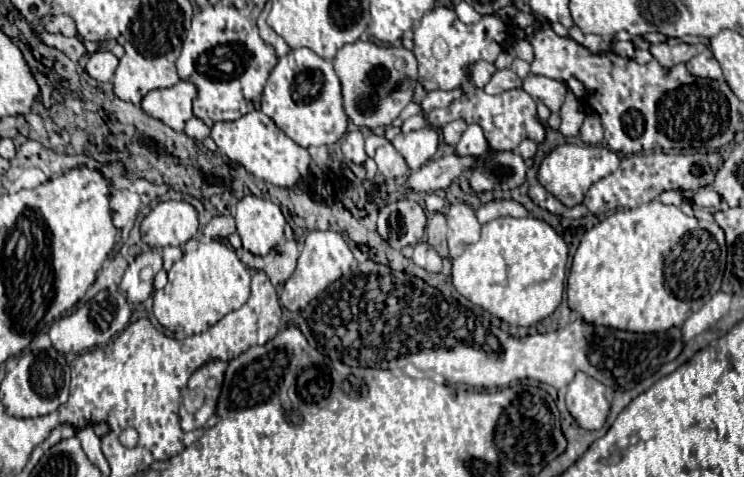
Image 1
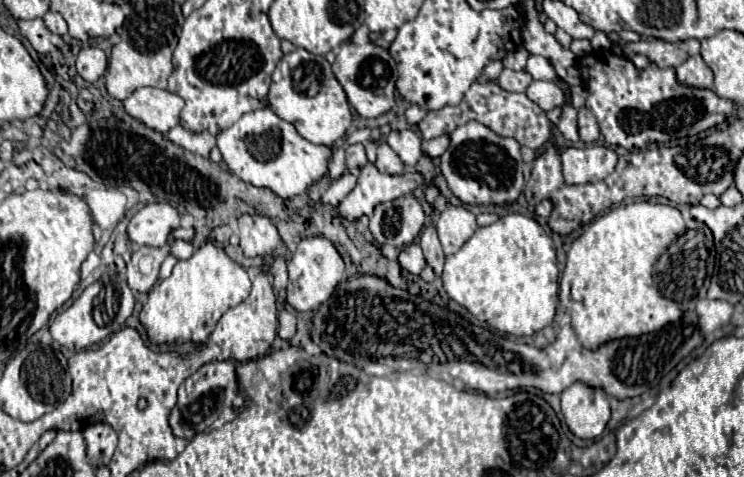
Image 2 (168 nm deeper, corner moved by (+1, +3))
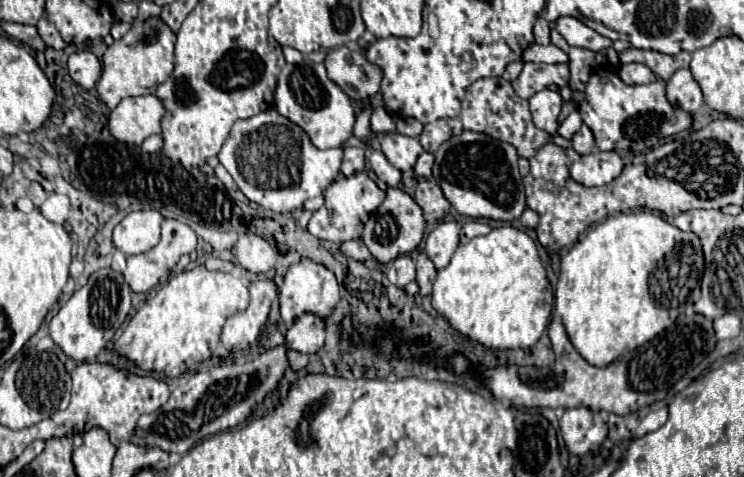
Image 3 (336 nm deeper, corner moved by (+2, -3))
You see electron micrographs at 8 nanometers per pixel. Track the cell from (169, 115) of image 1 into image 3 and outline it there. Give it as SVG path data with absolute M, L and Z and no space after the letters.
M155 95L125 97L109 115L111 135L127 145L141 145L149 135L159 133L163 105Z

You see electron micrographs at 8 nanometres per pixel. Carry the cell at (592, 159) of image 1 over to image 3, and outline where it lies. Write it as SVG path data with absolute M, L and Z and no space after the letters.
M595 151L571 165L571 177L585 187L607 185L619 177L621 171L623 159L615 151Z

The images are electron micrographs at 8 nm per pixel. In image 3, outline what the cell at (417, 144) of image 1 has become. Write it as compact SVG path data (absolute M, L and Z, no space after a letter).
M385 133L381 137L381 151L393 167L399 167L399 171L411 171L417 157L423 153L423 147L415 137Z

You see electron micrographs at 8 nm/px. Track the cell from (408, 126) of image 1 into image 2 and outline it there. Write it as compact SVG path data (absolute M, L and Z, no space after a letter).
M368 163L358 175L358 185L354 191L344 201L340 201L338 213L350 221L360 219L362 215L370 215L380 203L414 193L414 189L424 187L424 181L424 175L418 171L394 177L380 173L372 163Z

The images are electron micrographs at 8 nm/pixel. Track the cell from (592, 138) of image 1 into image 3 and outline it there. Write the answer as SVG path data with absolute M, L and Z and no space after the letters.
M581 125L581 129L573 135L571 139L573 143L573 149L579 153L579 155L587 155L595 149L595 139L593 139L593 133L587 125Z

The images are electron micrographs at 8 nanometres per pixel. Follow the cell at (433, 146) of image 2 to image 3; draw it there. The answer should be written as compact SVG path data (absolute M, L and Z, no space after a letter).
M423 153L423 155L419 155L413 171L415 171L417 177L425 177L427 179L431 175L431 165L433 165L433 155L431 153Z

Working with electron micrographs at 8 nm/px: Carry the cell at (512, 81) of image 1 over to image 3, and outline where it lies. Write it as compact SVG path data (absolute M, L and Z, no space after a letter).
M525 63L521 75L513 81L513 89L521 99L529 99L541 89L549 85L567 85L569 83L569 67L567 63L547 65L547 63Z

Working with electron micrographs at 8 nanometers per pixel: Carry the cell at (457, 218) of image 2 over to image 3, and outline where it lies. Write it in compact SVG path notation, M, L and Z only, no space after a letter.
M443 221L425 239L423 251L433 261L437 271L443 269L451 261L451 255L455 253L459 245L459 227L461 225L455 221Z

